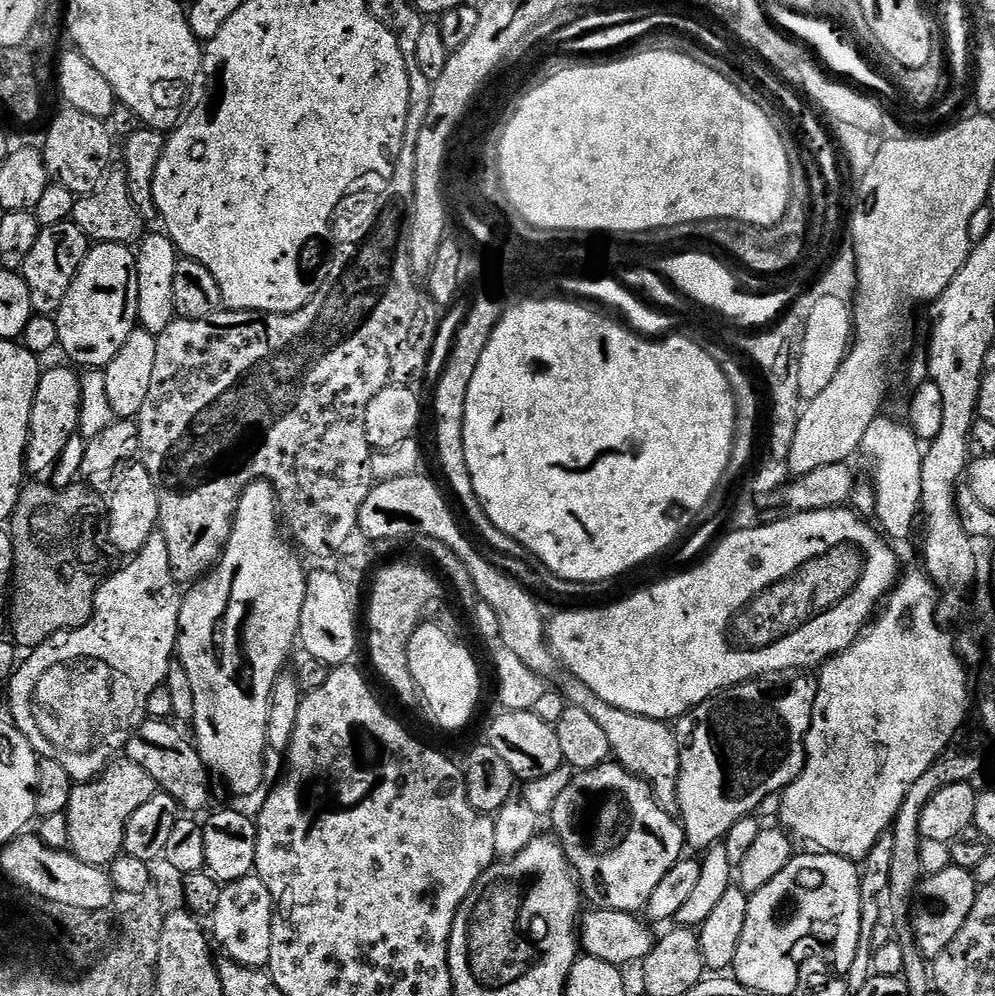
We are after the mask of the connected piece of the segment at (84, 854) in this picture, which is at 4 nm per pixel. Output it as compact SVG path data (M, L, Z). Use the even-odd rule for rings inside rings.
M117 758L94 780L75 785L68 803L70 838L68 848L73 856L96 868L111 865L124 851L126 822L143 804L158 794L154 778L138 766L138 762Z

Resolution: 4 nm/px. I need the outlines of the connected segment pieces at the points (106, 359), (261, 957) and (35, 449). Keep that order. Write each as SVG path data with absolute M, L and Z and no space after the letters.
M101 244L89 247L82 266L78 266L78 274L74 282L70 282L70 290L66 290L66 298L62 298L62 306L54 317L57 324L59 351L64 351L71 363L85 364L88 370L104 370L126 343L132 331L138 328L138 274L136 273L136 254L126 244Z
M255 874L221 887L218 906L210 917L210 932L214 940L216 935L217 942L224 947L224 954L229 959L244 967L262 968L267 965L272 933L272 906L266 882L262 882Z
M45 367L40 373L34 406L30 410L28 445L24 451L24 471L29 477L44 478L52 472L70 438L80 430L81 377L68 368Z

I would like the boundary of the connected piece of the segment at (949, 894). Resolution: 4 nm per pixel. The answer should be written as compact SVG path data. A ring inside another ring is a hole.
M947 867L933 876L925 875L910 900L914 943L925 958L935 958L950 942L961 939L962 926L966 926L966 918L970 918L970 910L974 910L978 891L978 883L972 877L975 875L967 868Z

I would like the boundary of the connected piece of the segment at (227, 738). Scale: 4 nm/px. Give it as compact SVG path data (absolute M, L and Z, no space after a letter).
M255 480L246 486L236 507L232 533L223 556L217 560L215 568L191 589L193 592L183 597L180 605L178 664L193 686L194 714L190 724L192 728L196 727L194 747L209 773L217 781L224 780L225 786L236 796L248 796L258 791L264 780L268 699L272 696L274 682L285 671L287 664L284 663L292 652L292 644L294 648L297 643L300 631L308 578L299 558L292 556L293 545L282 535L281 528L276 491L272 485L266 480Z

